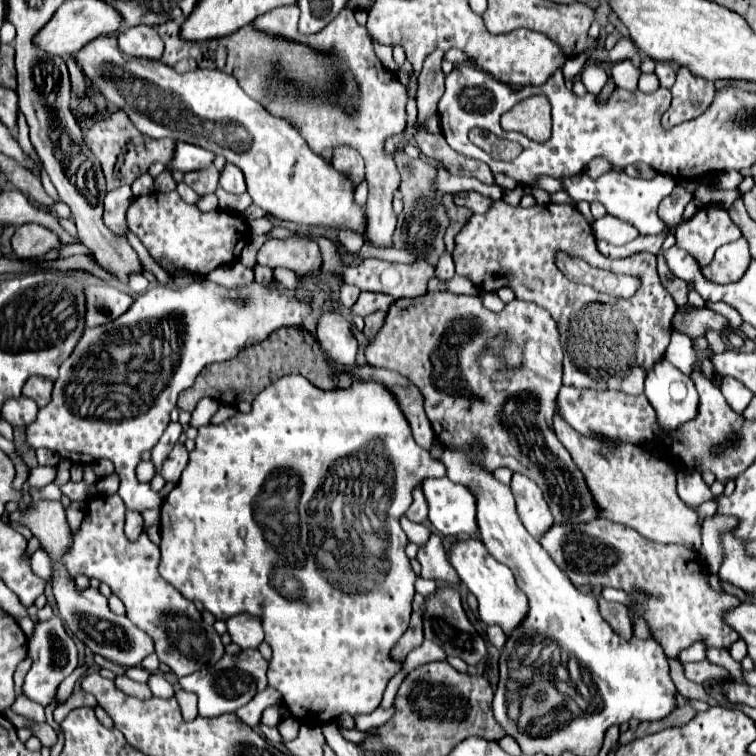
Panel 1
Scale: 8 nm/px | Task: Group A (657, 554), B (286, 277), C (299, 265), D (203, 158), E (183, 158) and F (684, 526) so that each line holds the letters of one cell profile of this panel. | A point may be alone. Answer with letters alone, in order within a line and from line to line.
A
B
C
D E
F

